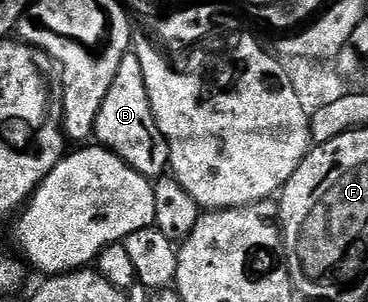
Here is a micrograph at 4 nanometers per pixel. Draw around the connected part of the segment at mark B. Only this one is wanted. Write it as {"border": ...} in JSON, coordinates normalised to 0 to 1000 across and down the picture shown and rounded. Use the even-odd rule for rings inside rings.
{"border":[[[367,175],[337,182],[332,189],[332,215],[321,215],[321,255],[310,255],[310,281],[299,281],[299,308],[288,308],[288,334],[277,334],[277,361],[266,361],[255,460],[269,483],[288,487],[296,500],[307,500],[310,510],[323,520],[323,526],[340,526],[342,536],[348,536],[348,543],[378,573],[378,579],[389,579],[391,589],[405,599],[435,593],[435,586],[459,563],[462,543],[457,533],[457,470],[451,467],[451,454],[440,454],[440,440],[418,401],[418,374],[408,361],[408,321],[397,308],[397,255],[386,248],[386,215],[375,209],[375,189],[367,182]]]}

